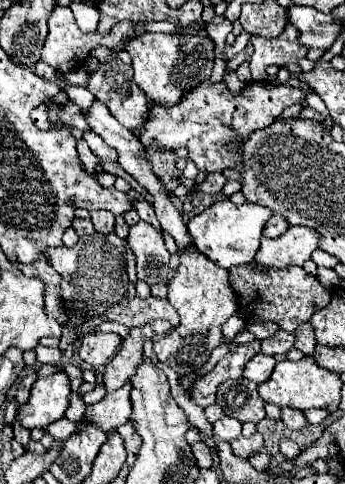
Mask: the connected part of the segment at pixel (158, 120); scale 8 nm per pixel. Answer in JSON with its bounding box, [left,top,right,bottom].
[139,82,305,172]

